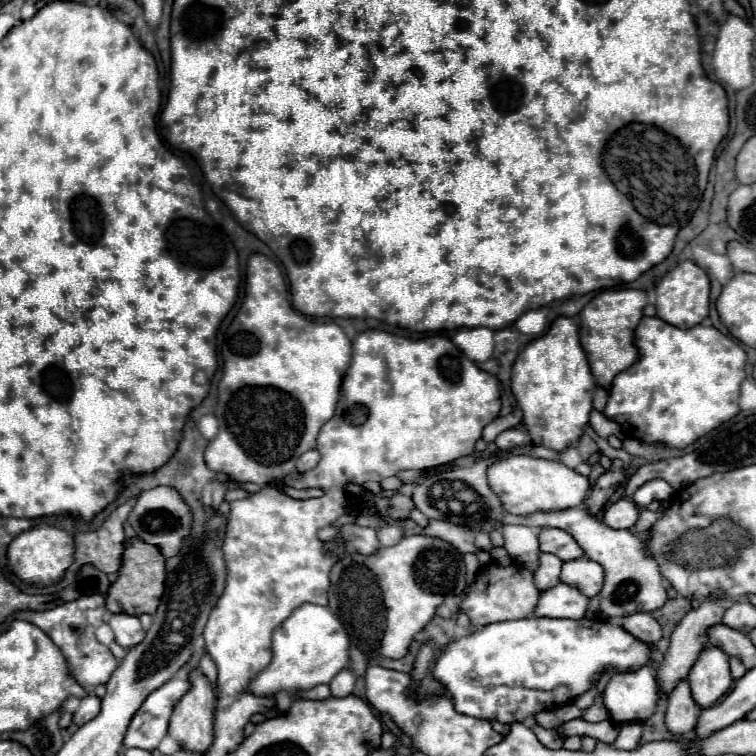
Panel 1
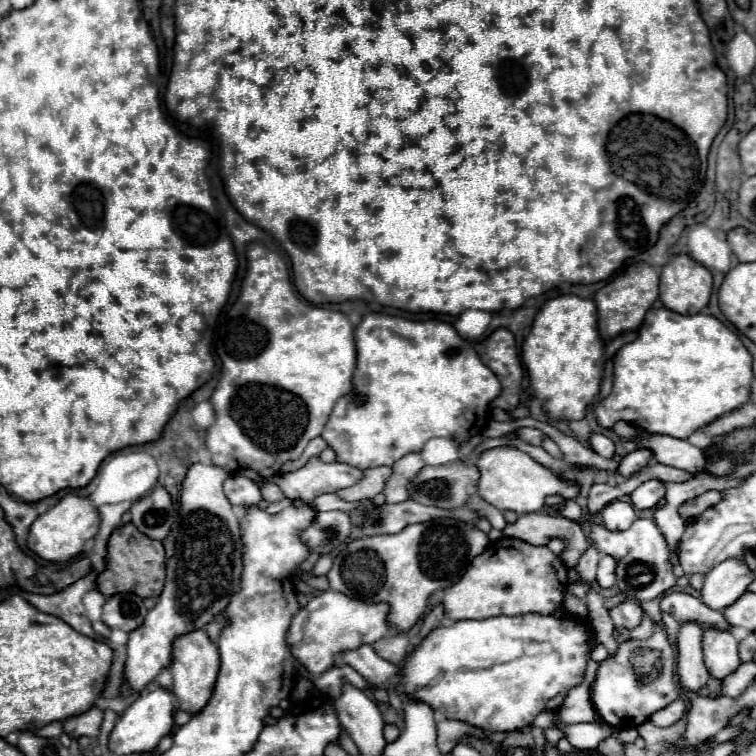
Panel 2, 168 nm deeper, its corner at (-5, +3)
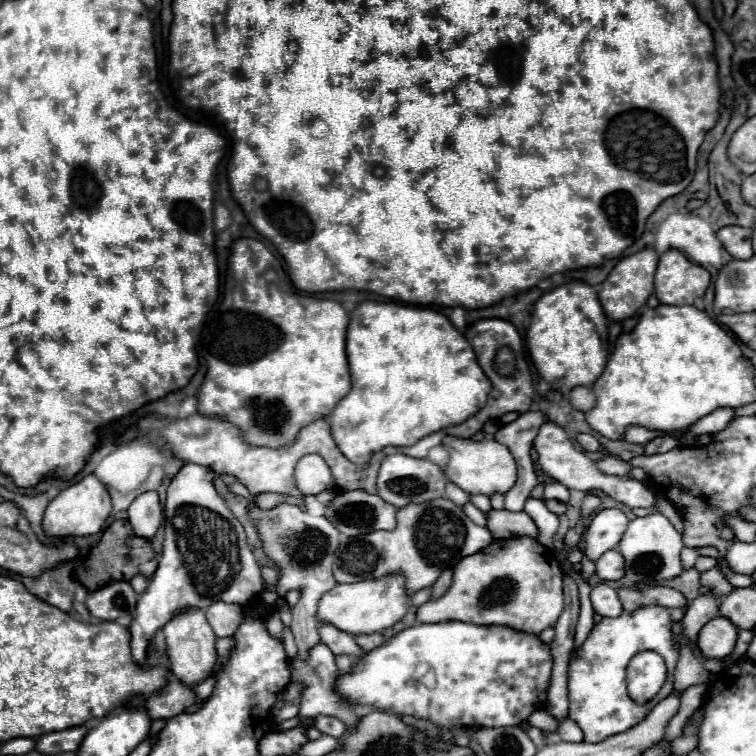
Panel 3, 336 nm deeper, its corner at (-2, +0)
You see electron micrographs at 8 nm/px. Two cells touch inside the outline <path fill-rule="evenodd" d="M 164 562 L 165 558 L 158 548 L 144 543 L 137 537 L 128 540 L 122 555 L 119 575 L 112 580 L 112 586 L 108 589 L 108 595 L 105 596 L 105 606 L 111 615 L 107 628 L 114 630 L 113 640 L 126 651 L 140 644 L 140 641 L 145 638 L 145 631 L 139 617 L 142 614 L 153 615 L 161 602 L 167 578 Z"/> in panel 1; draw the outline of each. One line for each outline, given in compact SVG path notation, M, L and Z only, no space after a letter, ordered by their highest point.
M134 537L128 540L122 564L117 578L112 580L112 586L105 596L106 608L110 615L129 614L140 617L142 614L153 615L161 602L164 594L167 570L165 570L165 558L158 548L151 544L144 543L140 538Z
M124 613L113 614L109 618L107 628L114 630L113 640L128 651L145 638L145 631L140 623L139 617Z

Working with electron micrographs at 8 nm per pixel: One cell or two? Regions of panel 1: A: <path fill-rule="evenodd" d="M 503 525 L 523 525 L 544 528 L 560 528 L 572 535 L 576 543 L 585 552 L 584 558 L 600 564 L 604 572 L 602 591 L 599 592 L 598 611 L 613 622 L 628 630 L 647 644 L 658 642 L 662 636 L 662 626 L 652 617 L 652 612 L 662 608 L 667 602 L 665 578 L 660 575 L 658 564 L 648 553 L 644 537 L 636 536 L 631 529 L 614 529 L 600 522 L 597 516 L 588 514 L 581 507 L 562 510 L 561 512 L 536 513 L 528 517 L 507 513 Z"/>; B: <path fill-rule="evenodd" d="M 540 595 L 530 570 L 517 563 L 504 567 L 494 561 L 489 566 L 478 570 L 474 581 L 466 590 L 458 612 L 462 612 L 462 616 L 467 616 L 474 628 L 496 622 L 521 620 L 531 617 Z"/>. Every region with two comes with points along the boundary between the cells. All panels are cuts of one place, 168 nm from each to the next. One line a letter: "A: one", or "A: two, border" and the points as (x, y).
A: two, border (650, 613), (648, 611), (638, 611), (626, 615), (618, 622)
B: one

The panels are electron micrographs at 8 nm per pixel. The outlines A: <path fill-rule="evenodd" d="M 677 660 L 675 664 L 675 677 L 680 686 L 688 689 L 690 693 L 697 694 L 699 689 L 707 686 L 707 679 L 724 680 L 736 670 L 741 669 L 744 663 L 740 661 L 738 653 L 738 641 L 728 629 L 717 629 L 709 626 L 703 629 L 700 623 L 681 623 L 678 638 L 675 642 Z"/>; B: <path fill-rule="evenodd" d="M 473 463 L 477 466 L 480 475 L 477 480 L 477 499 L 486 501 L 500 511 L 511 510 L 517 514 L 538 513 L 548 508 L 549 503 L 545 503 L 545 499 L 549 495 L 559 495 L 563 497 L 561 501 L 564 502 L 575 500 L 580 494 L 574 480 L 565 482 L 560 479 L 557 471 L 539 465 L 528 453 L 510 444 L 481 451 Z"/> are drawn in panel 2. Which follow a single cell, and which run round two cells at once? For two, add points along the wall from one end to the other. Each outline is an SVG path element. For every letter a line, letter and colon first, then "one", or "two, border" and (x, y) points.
A: two, border (704, 629), (701, 637), (701, 650), (704, 664), (710, 676)
B: one

